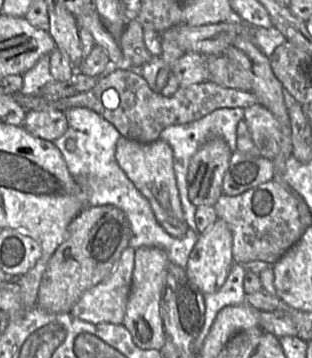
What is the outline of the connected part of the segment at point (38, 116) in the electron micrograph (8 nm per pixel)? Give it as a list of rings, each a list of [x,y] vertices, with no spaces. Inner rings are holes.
[[[56,109],[26,111],[22,127],[34,137],[54,141],[68,128],[65,113]]]

